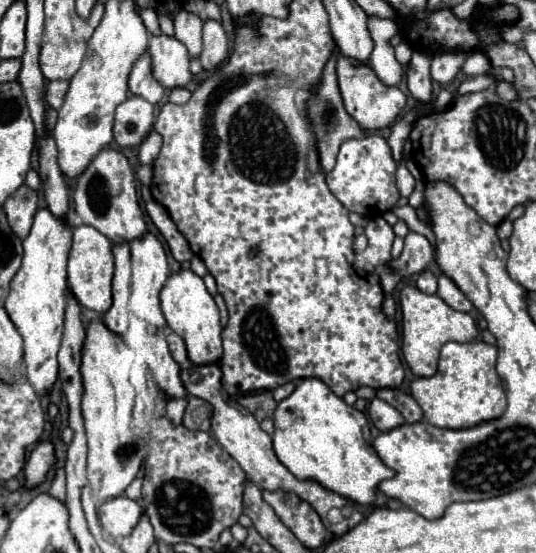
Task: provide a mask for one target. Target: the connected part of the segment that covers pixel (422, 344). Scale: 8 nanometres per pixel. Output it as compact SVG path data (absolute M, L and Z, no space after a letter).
M406 285L400 291L402 309L402 355L418 377L430 377L438 367L440 347L448 341L468 343L478 335L478 327L469 313L454 311L438 295L420 293L420 289Z

